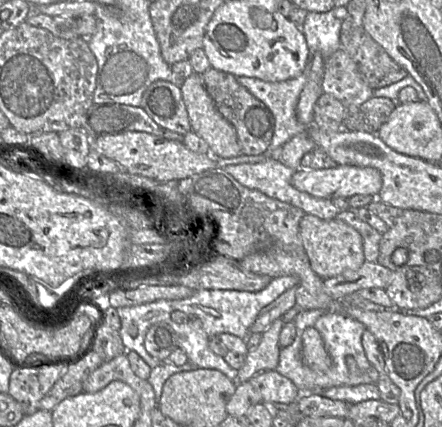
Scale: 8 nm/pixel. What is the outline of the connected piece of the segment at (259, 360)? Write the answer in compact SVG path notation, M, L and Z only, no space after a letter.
M278 318L262 333L258 347L245 355L244 364L233 380L236 384L247 382L259 373L276 369L281 350L279 335L283 325L282 319Z

